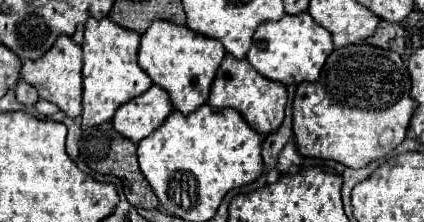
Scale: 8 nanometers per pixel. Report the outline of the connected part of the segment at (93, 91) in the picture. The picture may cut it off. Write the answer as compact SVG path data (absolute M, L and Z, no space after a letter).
M109 18L87 20L83 40L83 130L113 118L115 110L135 96L147 92L153 82L137 64L141 36L113 24Z

